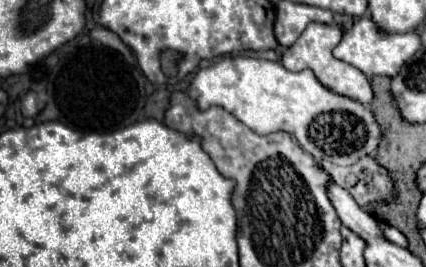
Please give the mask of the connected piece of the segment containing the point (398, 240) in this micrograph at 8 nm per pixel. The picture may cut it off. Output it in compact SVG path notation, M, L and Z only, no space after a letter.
M379 222L379 226L383 228L383 232L385 232L385 236L391 240L391 242L395 242L397 246L407 246L407 240L405 240L405 236L397 230L397 228L393 228L393 226L389 226L389 224L383 224L383 222Z

